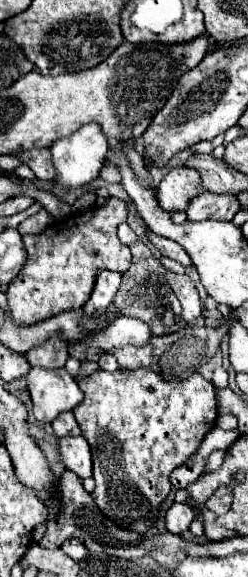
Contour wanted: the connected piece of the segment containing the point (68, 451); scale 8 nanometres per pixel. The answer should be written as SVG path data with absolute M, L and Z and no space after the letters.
M66 436L60 440L60 454L68 470L76 472L80 478L92 476L92 454L90 446L82 436Z

